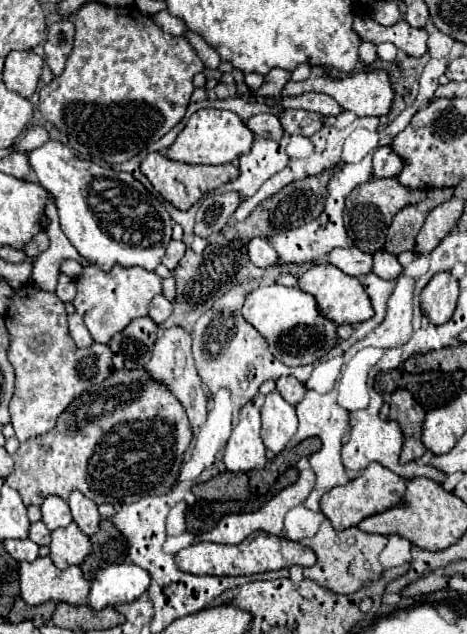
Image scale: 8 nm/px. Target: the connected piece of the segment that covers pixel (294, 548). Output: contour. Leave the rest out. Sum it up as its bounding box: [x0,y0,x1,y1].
[176,532,316,576]

